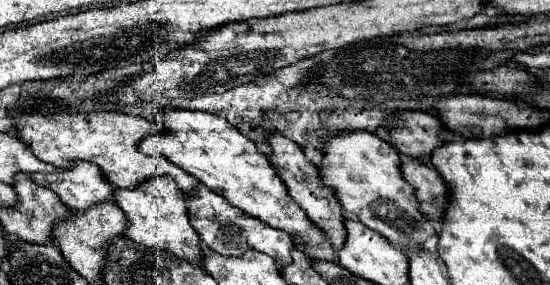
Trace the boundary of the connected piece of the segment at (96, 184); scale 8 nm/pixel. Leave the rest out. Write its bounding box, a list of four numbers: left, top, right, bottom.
[30,162,114,210]

